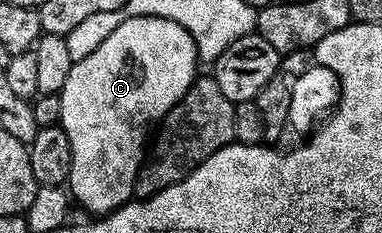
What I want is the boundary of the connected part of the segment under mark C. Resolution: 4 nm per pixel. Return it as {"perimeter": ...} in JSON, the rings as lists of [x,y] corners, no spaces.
{"perimeter":[[[137,16],[136,18],[128,18],[128,22],[120,22],[120,26],[116,26],[116,30],[112,30],[112,34],[108,34],[108,38],[104,38],[104,42],[100,42],[100,46],[96,46],[96,50],[92,50],[92,54],[88,54],[88,58],[74,63],[72,70],[68,74],[68,82],[64,82],[60,93],[62,98],[60,125],[67,132],[72,148],[71,172],[68,181],[69,195],[75,201],[78,199],[88,211],[94,212],[90,214],[95,217],[104,216],[115,212],[123,204],[130,203],[134,196],[134,183],[139,170],[142,168],[142,161],[146,158],[152,129],[166,117],[168,110],[172,110],[172,106],[176,106],[176,102],[180,102],[180,98],[190,89],[190,85],[194,83],[199,75],[200,69],[198,69],[198,66],[200,66],[198,43],[192,38],[190,31],[184,26],[180,26],[180,22],[174,22],[160,16]]]}

